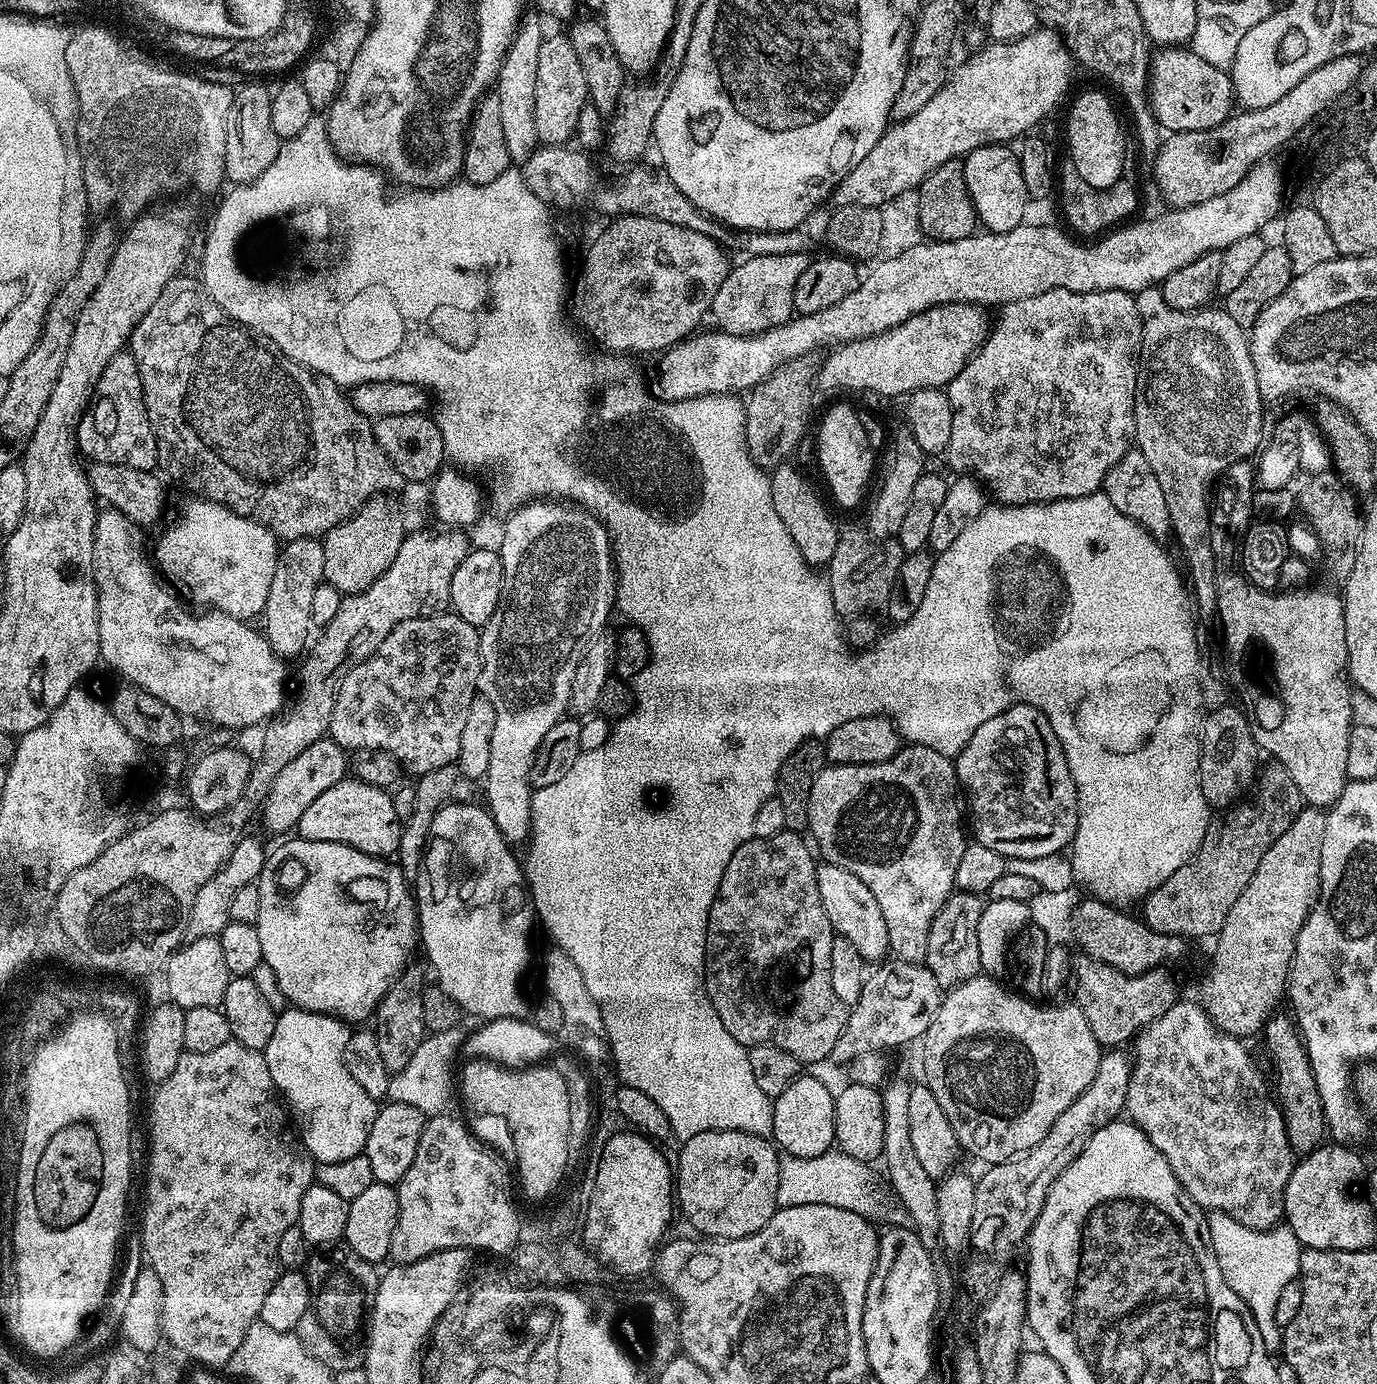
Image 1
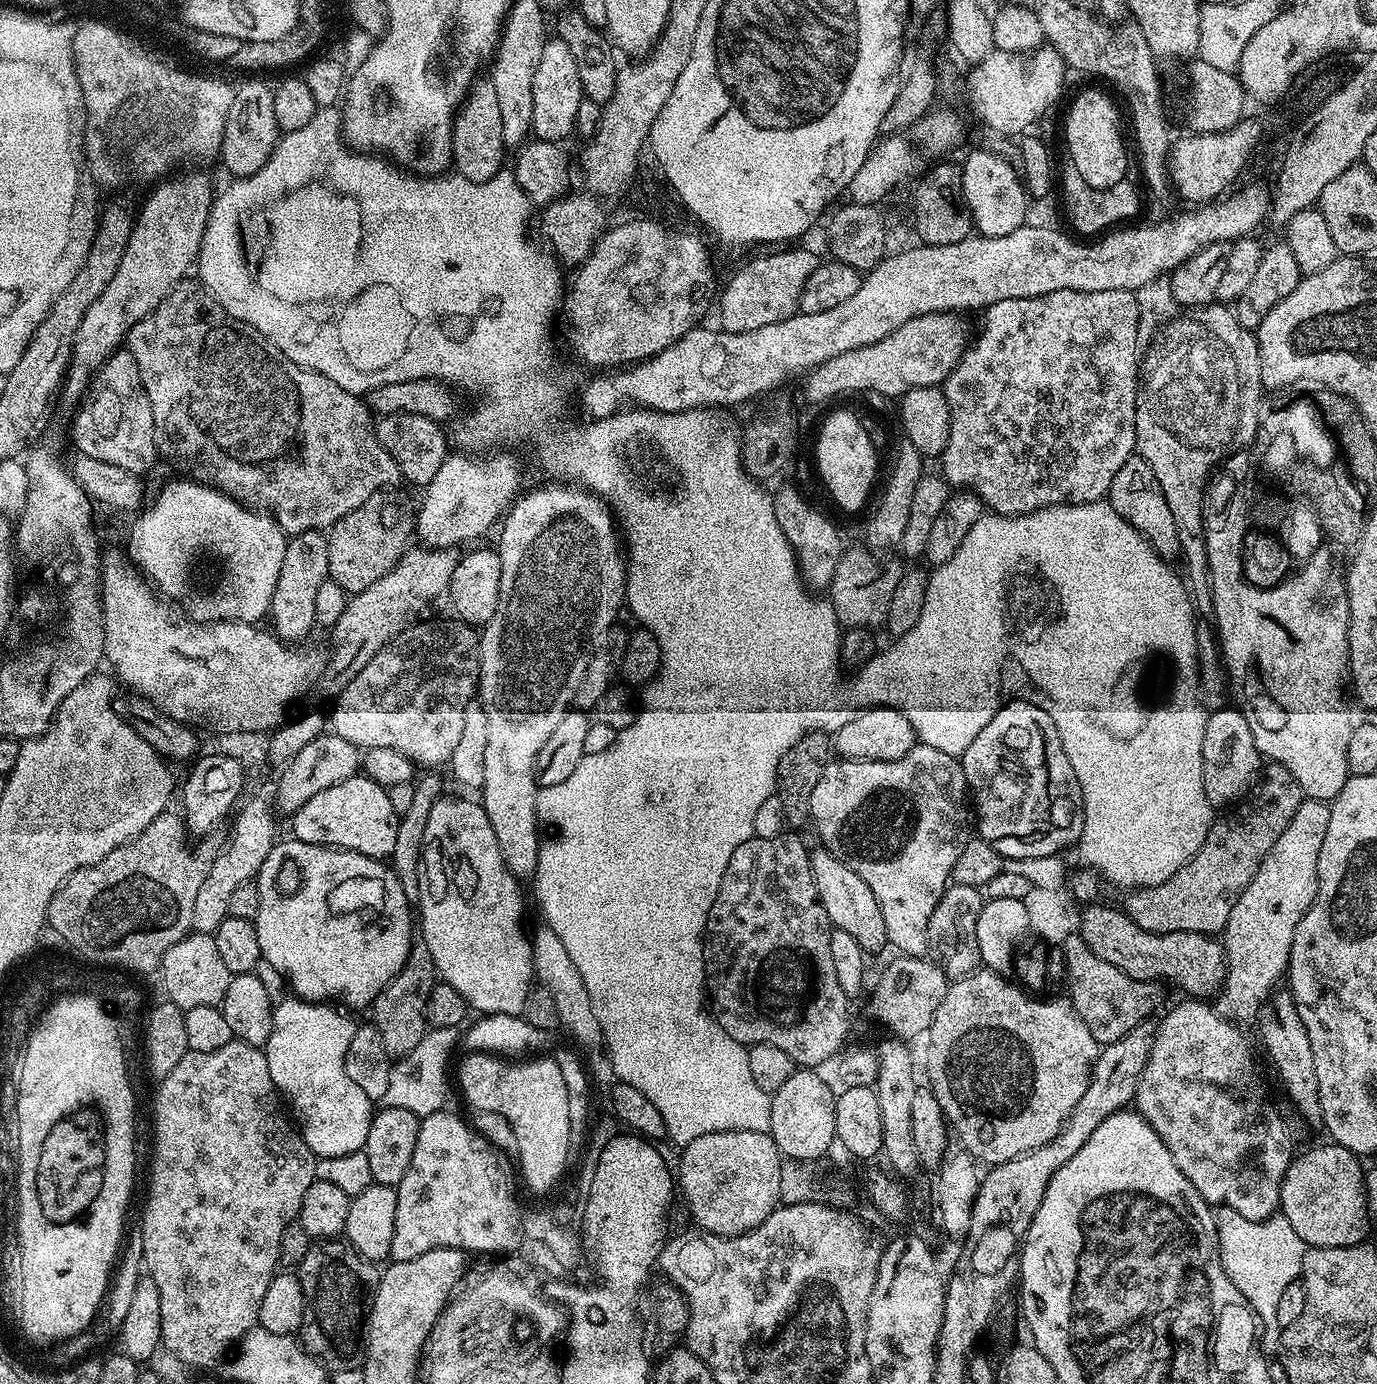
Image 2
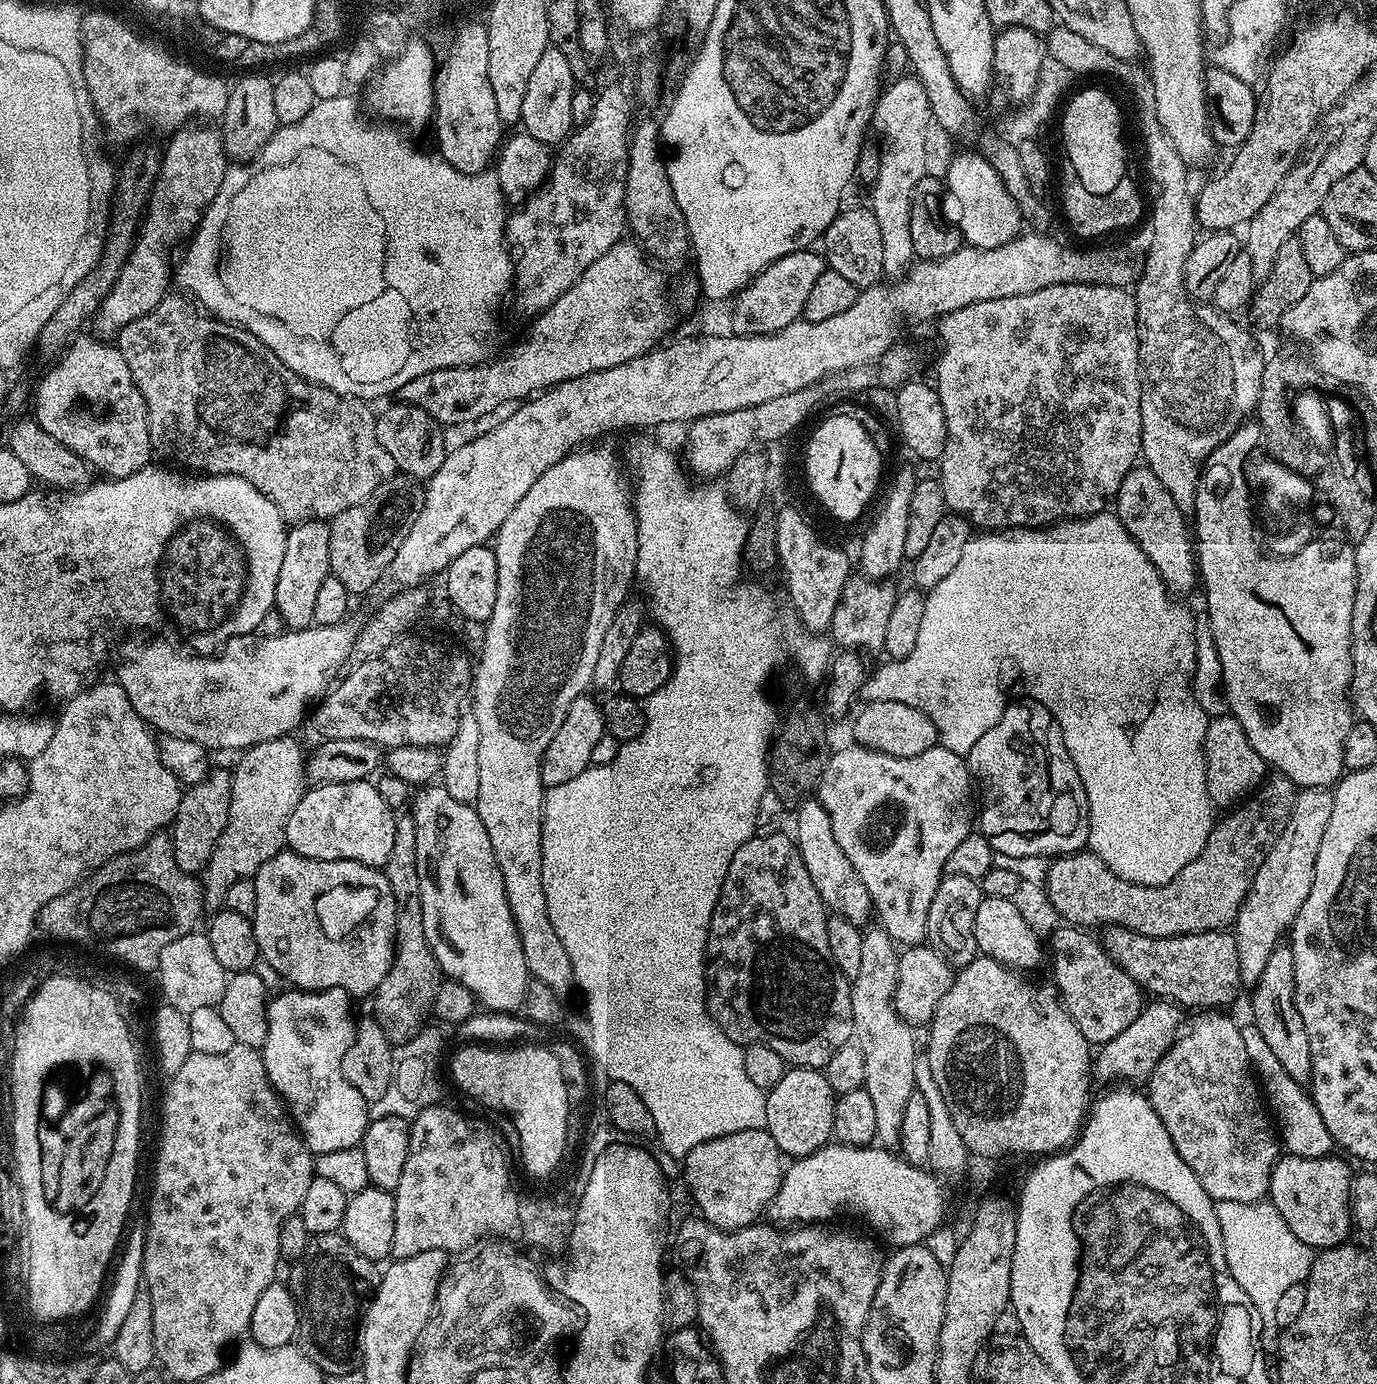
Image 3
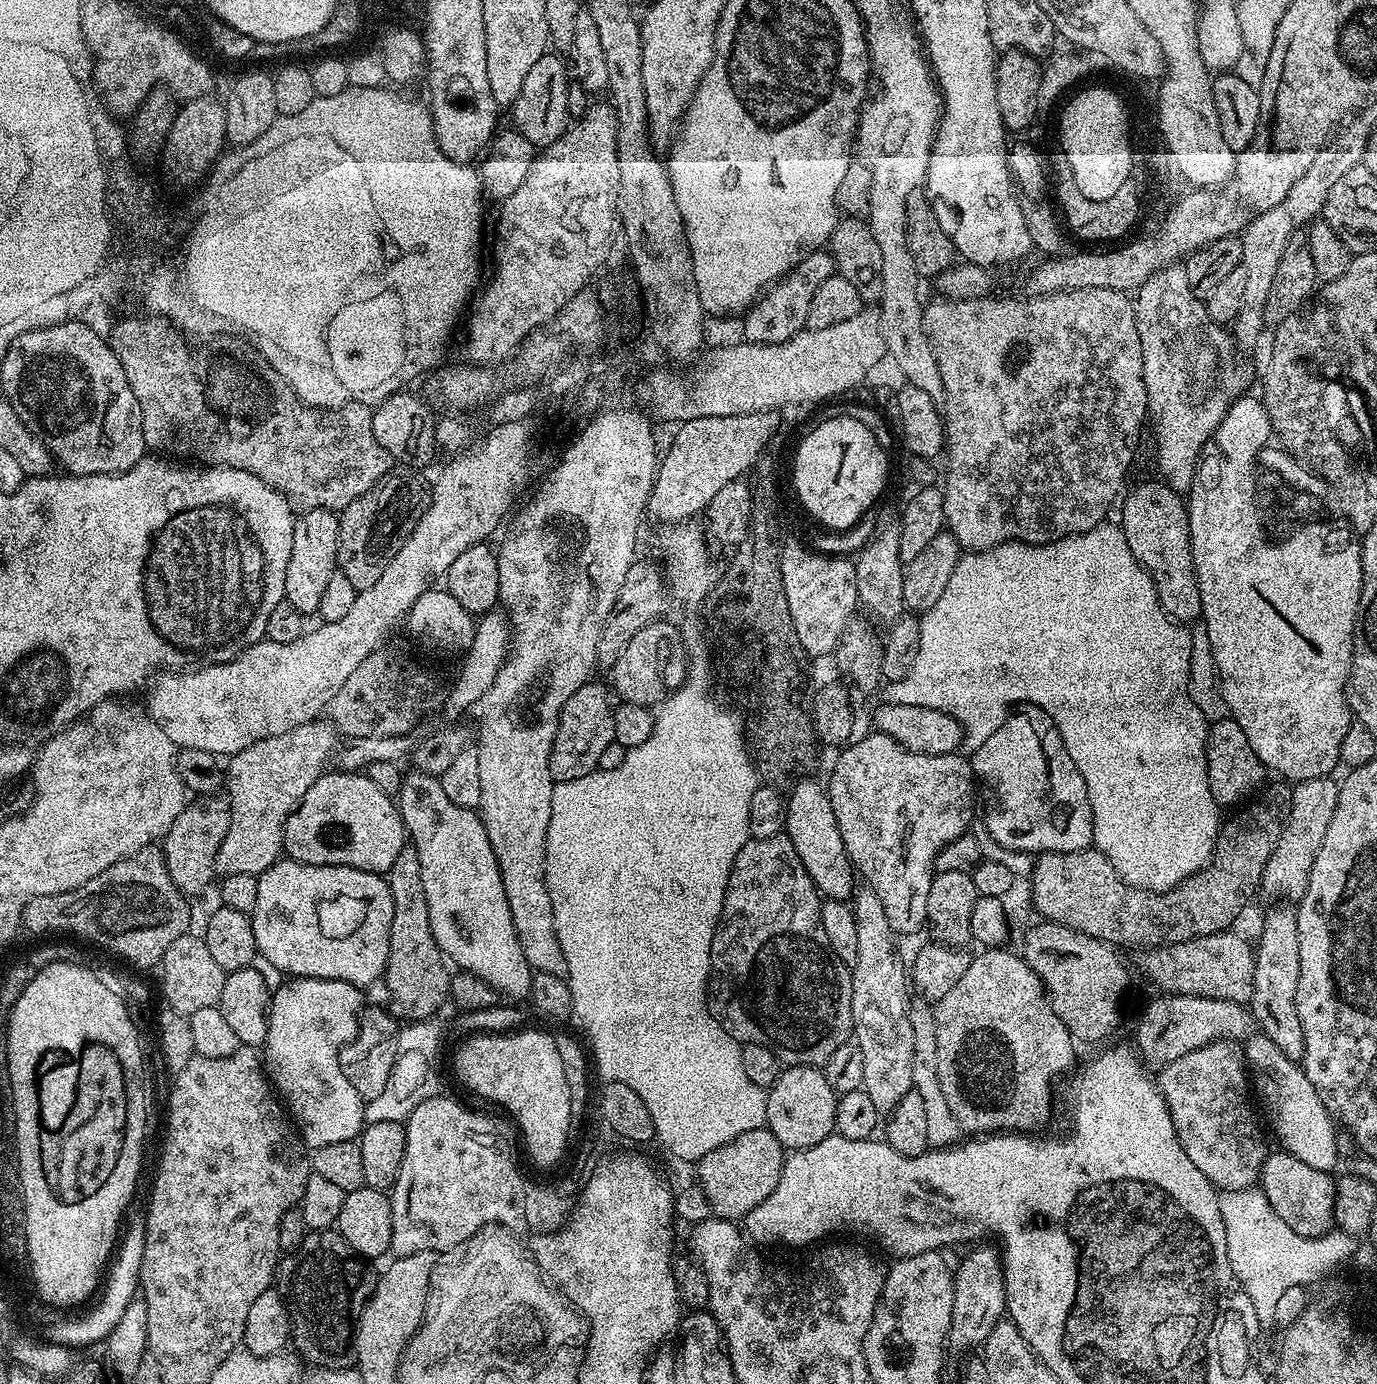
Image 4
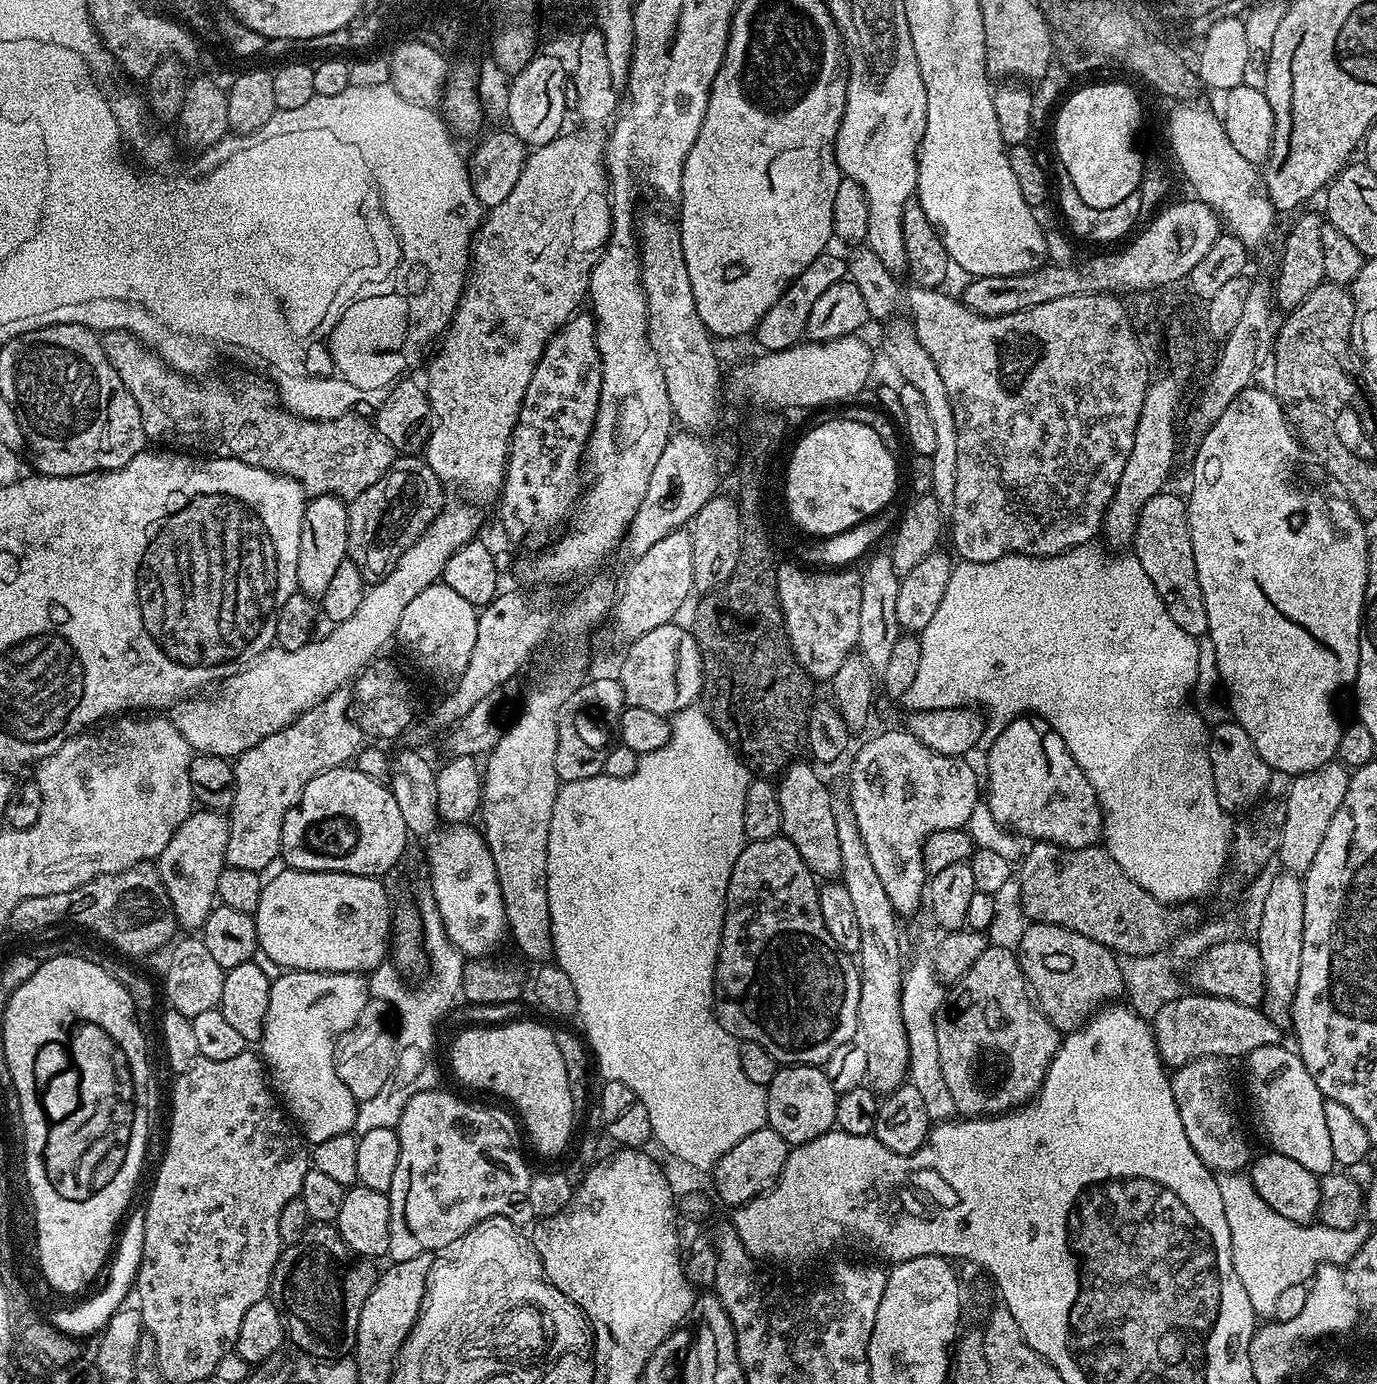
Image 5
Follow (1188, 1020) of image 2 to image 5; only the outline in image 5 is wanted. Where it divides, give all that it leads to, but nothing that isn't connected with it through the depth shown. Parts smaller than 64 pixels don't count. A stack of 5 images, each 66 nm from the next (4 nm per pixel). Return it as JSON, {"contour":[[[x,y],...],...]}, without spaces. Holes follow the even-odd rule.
{"contour":[[[1207,1056],[1184,1064],[1171,1073],[1174,1102],[1178,1102],[1178,1115],[1194,1146],[1194,1154],[1202,1158],[1213,1173],[1239,1173],[1249,1167],[1254,1152],[1248,1149],[1248,1140],[1240,1129],[1240,1120],[1236,1117],[1236,1108],[1232,1105],[1232,1080],[1228,1077],[1228,1068],[1218,1056]]]}

